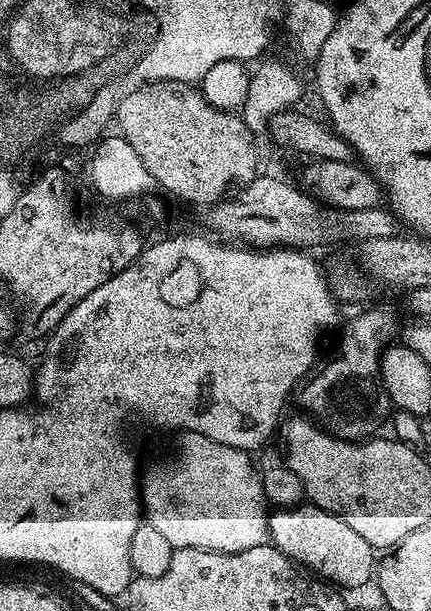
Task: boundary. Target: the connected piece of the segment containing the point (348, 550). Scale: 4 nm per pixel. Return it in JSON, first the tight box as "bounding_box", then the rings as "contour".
{"bounding_box":[269,503,377,589],"contour":[[[303,503],[290,508],[278,508],[269,516],[270,542],[296,564],[319,573],[322,580],[338,588],[355,589],[372,580],[377,558],[363,535],[358,535],[343,519],[325,512],[317,505]]]}

